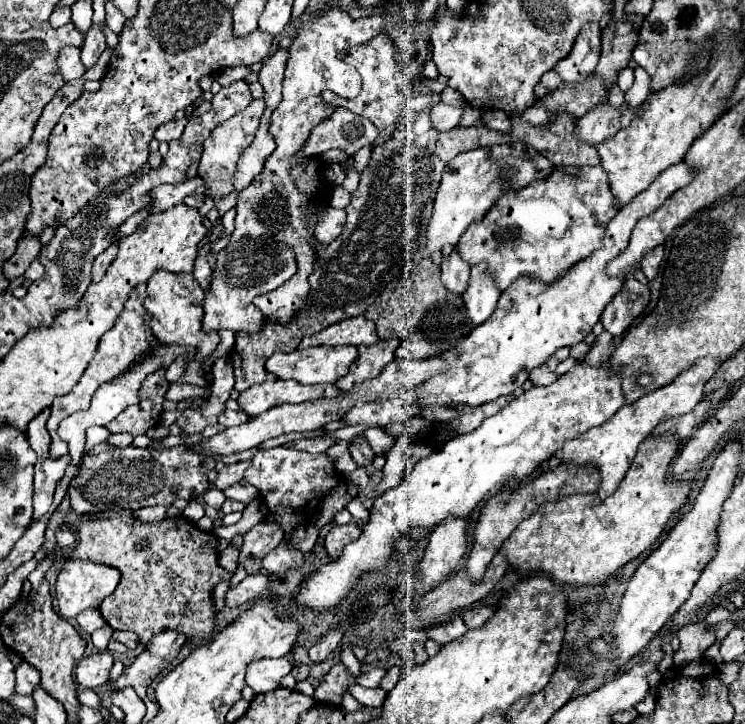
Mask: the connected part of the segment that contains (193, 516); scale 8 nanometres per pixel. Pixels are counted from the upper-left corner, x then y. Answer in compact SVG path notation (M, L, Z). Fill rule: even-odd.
M189 501L187 509L183 511L183 517L189 517L189 521L193 521L193 523L197 523L203 515L205 515L205 509L203 509L203 505L197 503L197 501Z

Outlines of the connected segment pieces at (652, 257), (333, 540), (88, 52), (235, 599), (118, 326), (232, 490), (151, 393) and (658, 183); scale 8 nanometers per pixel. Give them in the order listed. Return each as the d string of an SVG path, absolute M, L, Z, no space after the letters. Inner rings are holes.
M663 245L651 249L651 251L645 255L645 259L641 261L641 265L643 265L643 273L645 273L645 277L647 277L649 281L655 279L657 269L659 269L659 263L661 263L661 257L663 257Z
M353 521L347 523L347 525L333 525L331 531L325 537L325 549L327 549L329 557L331 559L341 557L345 545L357 541L357 537L361 535L361 531L363 531L363 527L357 525L357 523L353 523Z
M91 25L85 35L83 49L81 49L83 65L93 67L105 49L107 49L107 43L105 43L105 35L101 31L101 25Z
M257 573L257 575L247 575L239 585L231 587L225 595L225 605L227 607L239 607L243 603L251 603L257 597L261 597L267 589L267 577Z
M137 285L135 289L131 289L129 299L125 301L123 311L119 313L115 325L101 337L99 347L97 347L97 351L95 351L95 357L89 361L89 365L87 365L81 381L77 381L77 385L73 387L71 393L67 393L65 397L57 397L57 401L53 401L53 405L51 405L51 415L49 415L49 421L47 421L47 431L49 431L49 435L53 437L51 457L67 455L67 445L65 445L65 441L61 441L59 435L57 435L57 425L63 421L63 417L69 417L69 413L75 413L75 411L81 411L81 409L89 407L89 401L91 401L93 393L97 391L97 387L99 387L101 383L107 383L107 381L111 381L113 377L121 375L125 369L129 369L129 367L133 365L135 359L147 355L149 345L151 345L151 341L153 341L153 331L151 331L151 325L149 325L151 317L149 317L149 313L147 313L145 307L143 307L143 299L145 299L145 297L147 297L145 285Z
M243 479L239 485L231 485L231 487L225 489L223 493L225 493L229 499L239 499L239 501L243 501L243 503L249 503L251 499L257 497L257 489L253 489L251 485L247 485L245 479Z
M157 371L149 375L141 387L141 403L127 407L117 419L113 419L107 427L113 433L131 433L133 437L145 435L147 429L155 427L161 419L163 407L161 403L165 401L165 393L169 389L169 381L165 379L165 371Z
M677 163L665 169L665 173L661 173L645 191L633 197L633 201L609 221L601 249L585 257L585 261L573 265L565 277L557 277L557 281L551 281L549 285L543 281L533 281L533 277L519 277L513 285L509 285L509 289L503 291L493 315L471 331L471 335L461 343L459 351L443 353L443 357L455 357L455 365L417 387L415 401L419 401L421 407L431 403L483 405L495 401L497 397L519 389L529 379L531 369L543 365L559 347L577 345L583 341L599 321L607 303L621 291L625 281L625 277L609 277L605 273L607 263L625 251L635 223L657 211L677 189L689 185L695 173L697 169L687 163Z

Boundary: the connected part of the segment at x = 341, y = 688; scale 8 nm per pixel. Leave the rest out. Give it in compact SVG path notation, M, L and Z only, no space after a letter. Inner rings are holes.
M335 663L329 673L325 675L323 683L315 689L313 697L319 703L329 703L329 705L341 705L341 695L345 693L345 687L353 685L355 677L347 671L343 663Z

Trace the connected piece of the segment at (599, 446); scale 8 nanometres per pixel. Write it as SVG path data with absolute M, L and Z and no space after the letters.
M703 357L701 361L695 361L689 369L685 369L685 373L677 375L673 383L637 399L635 403L623 405L609 421L605 421L599 427L589 429L587 433L579 435L573 441L567 441L565 447L561 449L561 461L563 463L575 463L575 465L593 465L599 467L601 473L601 485L597 491L597 501L607 499L623 481L633 457L637 455L637 447L639 443L665 419L669 417L677 417L677 415L685 415L689 411L693 411L693 407L703 399L703 387L705 383L715 375L715 371L719 369L721 361L717 361L715 357Z

